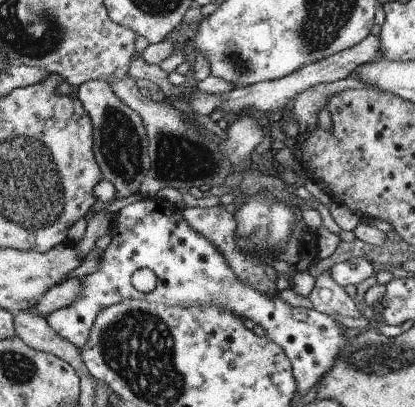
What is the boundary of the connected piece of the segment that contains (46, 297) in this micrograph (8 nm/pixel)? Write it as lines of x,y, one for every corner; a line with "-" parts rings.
75,276
49,288
32,311
44,318
50,312
69,306
77,296
81,296
79,286
81,286
81,278

